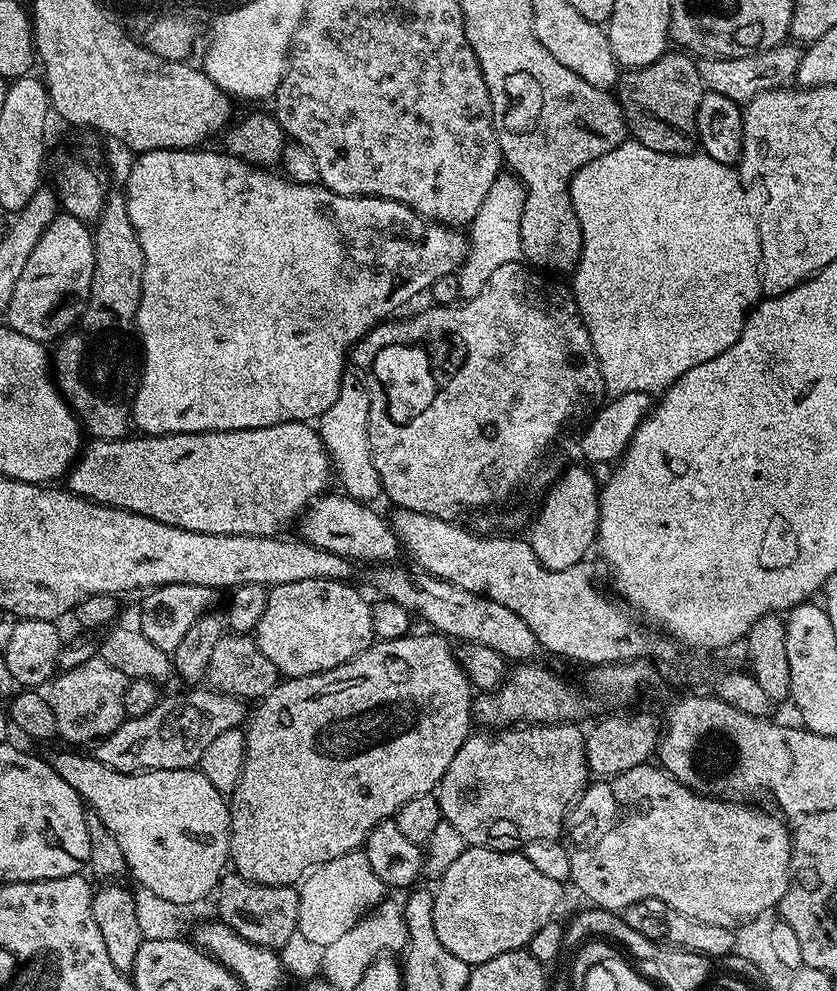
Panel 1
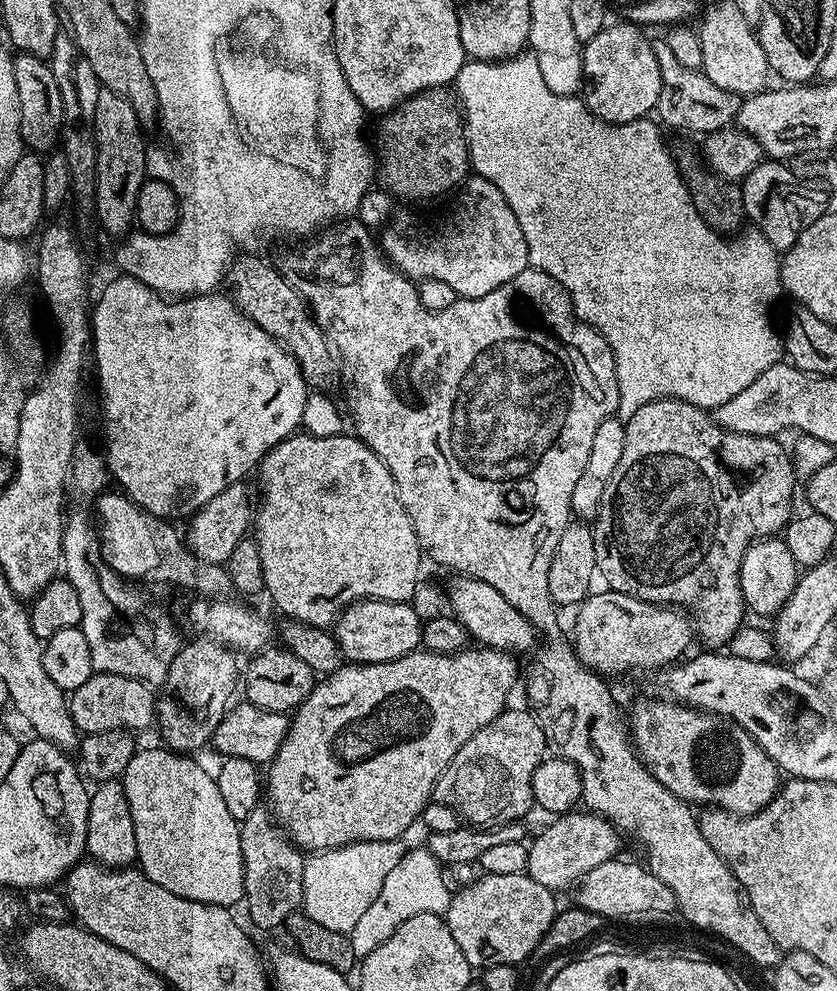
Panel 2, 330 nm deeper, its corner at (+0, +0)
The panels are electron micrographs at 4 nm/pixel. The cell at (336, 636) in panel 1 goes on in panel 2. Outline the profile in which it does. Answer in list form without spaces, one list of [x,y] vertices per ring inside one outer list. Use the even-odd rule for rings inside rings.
[[[357,600],[345,607],[334,625],[334,637],[345,661],[377,664],[402,658],[421,647],[422,621],[408,602],[395,600]]]

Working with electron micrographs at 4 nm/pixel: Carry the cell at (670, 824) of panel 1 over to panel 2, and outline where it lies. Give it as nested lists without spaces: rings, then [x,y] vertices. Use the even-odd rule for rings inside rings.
[[[573,810],[555,817],[553,824],[548,824],[528,844],[527,876],[534,882],[553,890],[571,889],[594,866],[613,859],[620,848],[621,833],[606,818],[587,810]]]

